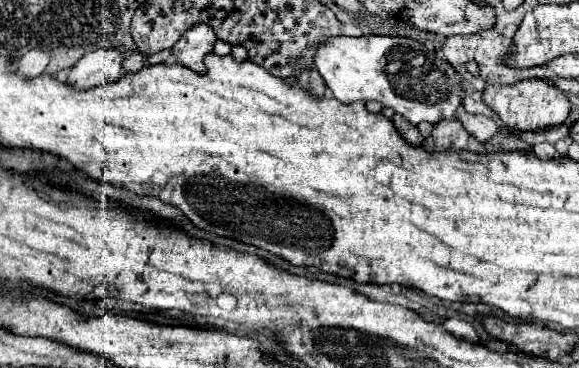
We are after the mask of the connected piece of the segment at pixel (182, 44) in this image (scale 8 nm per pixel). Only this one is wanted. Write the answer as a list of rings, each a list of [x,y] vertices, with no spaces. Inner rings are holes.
[[[197,24],[197,28],[189,28],[181,40],[171,48],[177,64],[191,68],[197,74],[205,74],[203,56],[213,50],[215,44],[215,32],[207,24]]]

